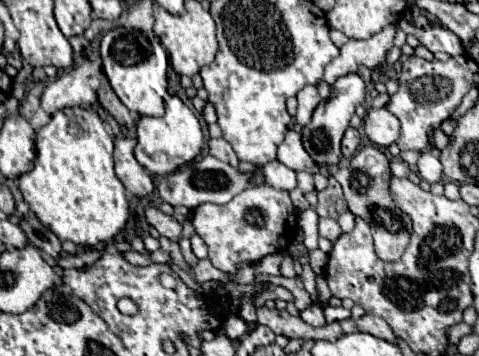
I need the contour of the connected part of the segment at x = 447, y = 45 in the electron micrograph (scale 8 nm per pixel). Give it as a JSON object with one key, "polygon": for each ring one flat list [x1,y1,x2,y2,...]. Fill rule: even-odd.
{"polygon":[[401,17,396,27,401,27,406,34,413,34,419,40,419,44,429,48,431,52,443,50,443,52,449,52,451,56,463,54,461,40,443,26,434,25,427,28,417,28,410,25,404,17]]}

